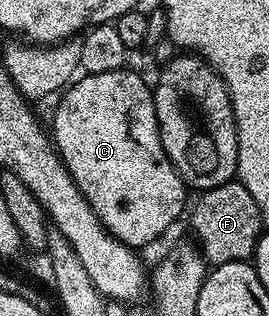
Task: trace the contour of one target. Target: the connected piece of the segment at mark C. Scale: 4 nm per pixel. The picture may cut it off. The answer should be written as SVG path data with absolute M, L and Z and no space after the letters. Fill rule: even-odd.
M123 67L110 74L81 75L55 101L56 113L52 116L52 128L50 124L50 139L78 190L82 190L94 214L98 214L102 226L106 226L106 230L127 248L141 250L154 243L183 212L185 215L186 185L162 146L156 97L149 81L147 84L138 73L128 71Z

